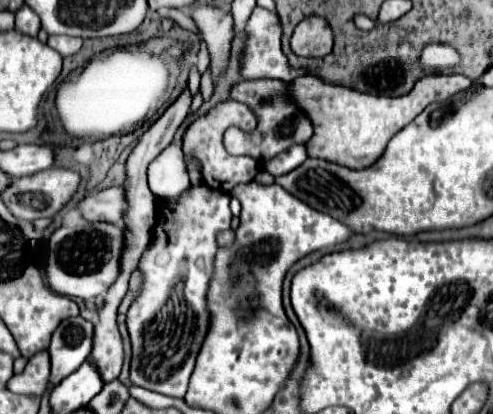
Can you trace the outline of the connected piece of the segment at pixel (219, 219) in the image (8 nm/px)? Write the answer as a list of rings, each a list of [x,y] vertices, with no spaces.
[[[205,184],[189,186],[179,198],[175,200],[165,200],[161,205],[161,198],[155,196],[155,206],[157,210],[157,225],[159,220],[161,226],[157,226],[155,236],[149,244],[149,248],[143,252],[139,260],[139,274],[141,274],[141,290],[131,302],[127,310],[127,330],[131,338],[131,368],[129,368],[129,380],[135,386],[173,396],[173,398],[183,398],[189,376],[195,366],[195,358],[199,354],[201,342],[207,334],[209,326],[209,312],[205,306],[205,294],[207,294],[207,284],[211,278],[213,270],[213,258],[217,250],[216,235],[220,231],[231,228],[232,213],[230,210],[230,195],[219,190],[213,190]]]

